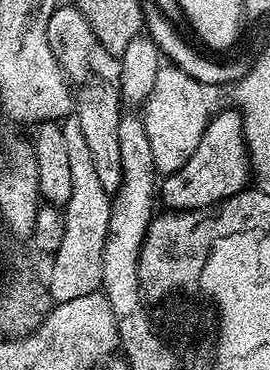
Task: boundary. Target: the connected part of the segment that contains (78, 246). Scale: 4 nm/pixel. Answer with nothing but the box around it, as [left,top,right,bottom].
[46,117,110,303]

